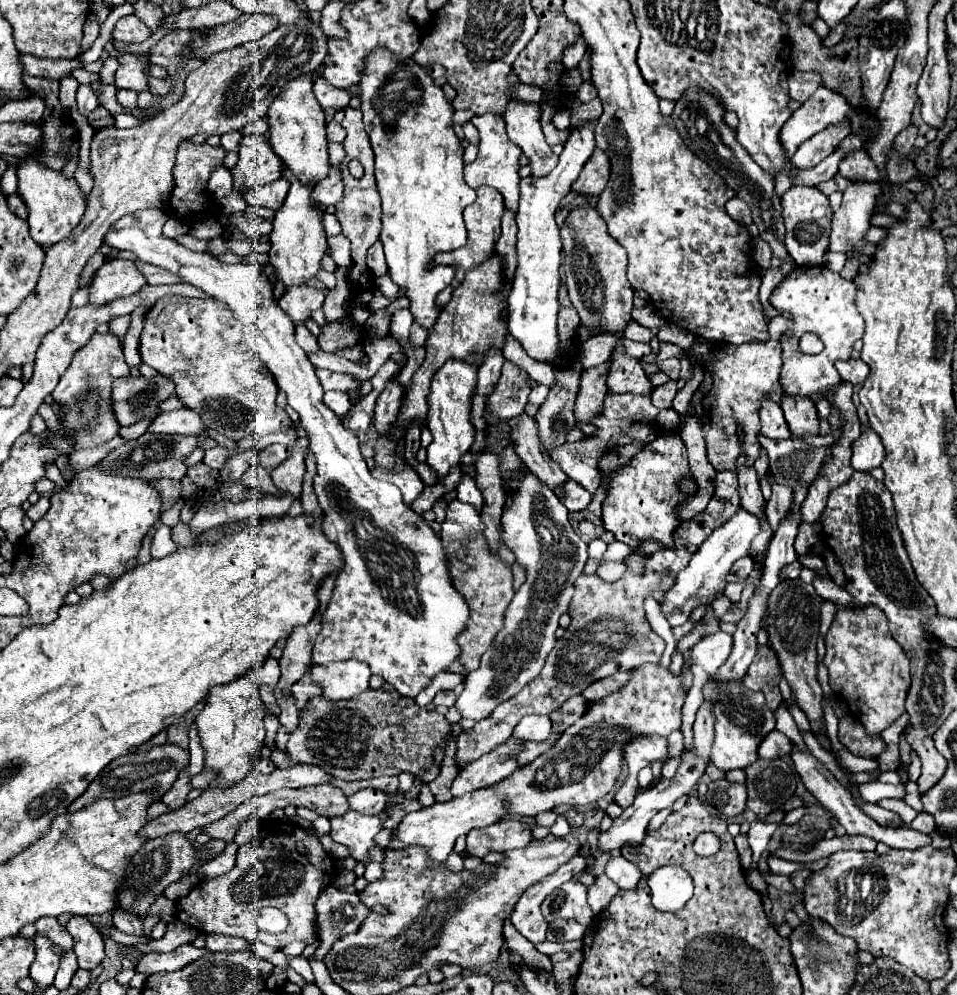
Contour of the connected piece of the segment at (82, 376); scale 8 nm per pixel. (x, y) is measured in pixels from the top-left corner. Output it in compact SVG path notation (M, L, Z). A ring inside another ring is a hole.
M95 333L93 339L75 353L69 369L61 375L59 385L55 387L51 397L61 407L59 417L75 449L99 447L119 435L119 423L115 419L111 401L111 385L113 379L119 377L129 377L129 365L125 363L121 343L113 333Z

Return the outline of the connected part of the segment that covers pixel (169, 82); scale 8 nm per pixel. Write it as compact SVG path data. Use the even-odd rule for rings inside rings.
M146 71L145 74L148 79L149 93L151 93L151 95L165 97L167 93L171 93L171 91L173 91L173 85L175 85L175 83L173 83L173 77L171 77L171 75L167 75L167 77L159 79L148 75Z

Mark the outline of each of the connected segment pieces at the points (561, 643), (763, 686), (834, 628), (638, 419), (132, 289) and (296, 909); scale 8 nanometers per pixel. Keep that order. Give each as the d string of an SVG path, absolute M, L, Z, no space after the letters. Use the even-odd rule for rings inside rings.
M697 535L695 541L677 541L675 549L661 549L647 559L643 577L625 573L617 583L605 583L599 575L581 575L575 581L575 595L569 605L571 625L565 635L555 643L551 653L547 655L547 663L543 671L513 699L495 707L489 719L479 721L471 731L463 731L457 739L457 763L471 763L479 755L491 751L507 737L511 737L515 725L521 717L537 713L553 713L559 709L569 697L583 693L591 683L605 679L617 671L631 671L645 663L659 663L665 641L655 635L643 613L643 599L651 591L667 591L671 583L675 583L675 575L687 567L693 551L697 551L699 543L705 537Z
M761 645L757 649L757 655L751 663L751 667L747 669L747 675L743 679L743 685L751 691L763 691L765 699L767 699L767 707L771 707L771 711L775 711L781 703L781 691L779 691L779 661L775 659L773 651L767 645Z
M875 605L863 611L847 611L841 607L825 637L825 667L829 669L829 685L833 693L849 707L853 717L865 727L869 737L877 737L897 717L905 713L909 677L909 659L895 639L891 639L889 623Z
M607 393L605 401L603 401L603 411L591 421L597 429L593 435L587 435L585 439L577 441L577 443L563 443L555 449L549 451L549 457L563 469L563 473L577 481L581 487L585 487L591 495L597 491L599 483L601 483L601 473L599 473L599 457L607 451L613 451L621 445L629 445L629 443L651 443L655 437L661 435L661 429L657 425L657 413L659 409L653 407L651 397L649 395L633 395L633 393L625 393L625 395L615 395L615 393Z
M113 259L103 263L103 267L95 273L89 289L89 301L91 305L105 305L117 297L137 293L145 283L143 273L133 261Z
M287 825L261 829L251 843L239 847L237 863L229 873L203 879L189 895L177 901L177 919L203 933L243 937L249 943L261 941L277 949L283 949L291 941L317 941L313 903L327 883L333 881L335 861L325 853L315 835L309 835L309 839L303 835L299 839L297 827L293 827L291 839L285 833ZM263 907L277 907L287 915L289 927L285 933L271 935L257 927L257 917Z

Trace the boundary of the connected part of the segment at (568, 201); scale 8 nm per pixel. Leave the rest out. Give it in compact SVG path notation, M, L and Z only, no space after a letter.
M575 189L563 199L563 203L559 205L559 211L555 213L555 221L561 227L565 223L565 217L575 209L575 207L595 207L599 201L599 195L591 197L591 195L581 195Z

